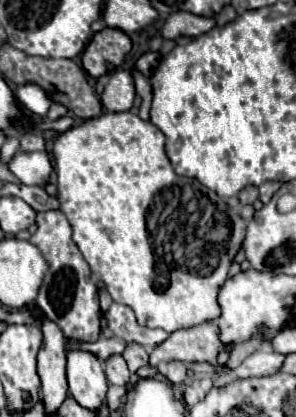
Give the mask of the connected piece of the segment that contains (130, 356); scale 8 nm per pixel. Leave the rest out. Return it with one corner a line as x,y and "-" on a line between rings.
133,343
127,345
127,349
125,349
125,353
123,353
123,359
127,361
131,373
137,373
137,369
149,365
149,353
145,351
145,347
133,345

